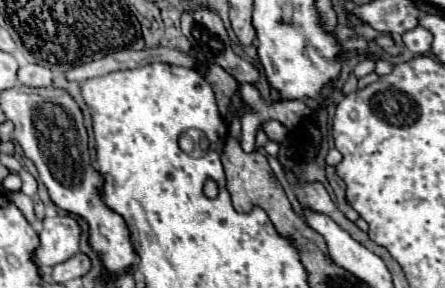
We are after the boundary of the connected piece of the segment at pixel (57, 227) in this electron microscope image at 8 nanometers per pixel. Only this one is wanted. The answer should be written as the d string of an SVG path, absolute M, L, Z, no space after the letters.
M70 215L44 217L38 239L40 245L34 251L36 263L40 267L54 267L78 253L80 225Z

